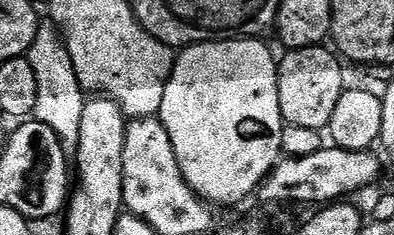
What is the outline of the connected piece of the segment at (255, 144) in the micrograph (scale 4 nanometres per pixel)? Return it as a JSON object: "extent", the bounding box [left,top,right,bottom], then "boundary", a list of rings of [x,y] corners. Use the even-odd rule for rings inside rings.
{"extent":[157,38,285,205],"boundary":[[[248,38],[246,40],[208,40],[205,44],[192,44],[190,48],[182,49],[178,53],[175,67],[171,69],[171,76],[165,86],[165,98],[161,102],[161,110],[157,118],[169,134],[169,142],[173,142],[173,154],[177,158],[177,166],[181,166],[181,174],[185,178],[185,182],[199,197],[212,205],[239,204],[246,196],[254,197],[259,183],[270,174],[271,169],[277,167],[284,155],[283,129],[285,125],[281,114],[281,102],[277,102],[279,66],[277,56],[274,56],[263,43],[262,39]]]}

